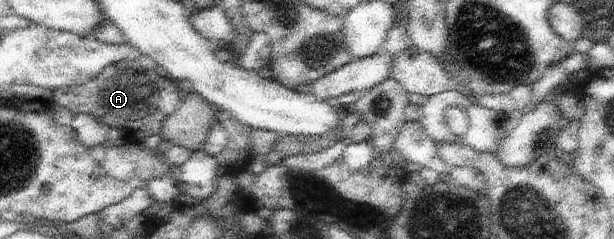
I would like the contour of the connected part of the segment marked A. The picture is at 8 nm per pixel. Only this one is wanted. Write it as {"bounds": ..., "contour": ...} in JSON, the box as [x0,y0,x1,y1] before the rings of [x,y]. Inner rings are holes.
{"bounds":[52,60,185,144],"contour":[[[122,60],[110,64],[98,76],[77,87],[60,87],[53,91],[52,105],[64,106],[74,115],[88,113],[97,116],[104,128],[116,128],[128,144],[143,143],[148,136],[159,134],[164,121],[180,108],[185,94],[170,76],[156,74],[144,68],[138,60]]]}

